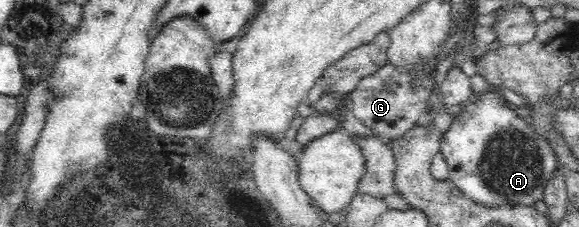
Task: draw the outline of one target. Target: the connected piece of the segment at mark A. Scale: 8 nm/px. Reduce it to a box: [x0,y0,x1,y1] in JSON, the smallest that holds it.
[439,91,558,208]

